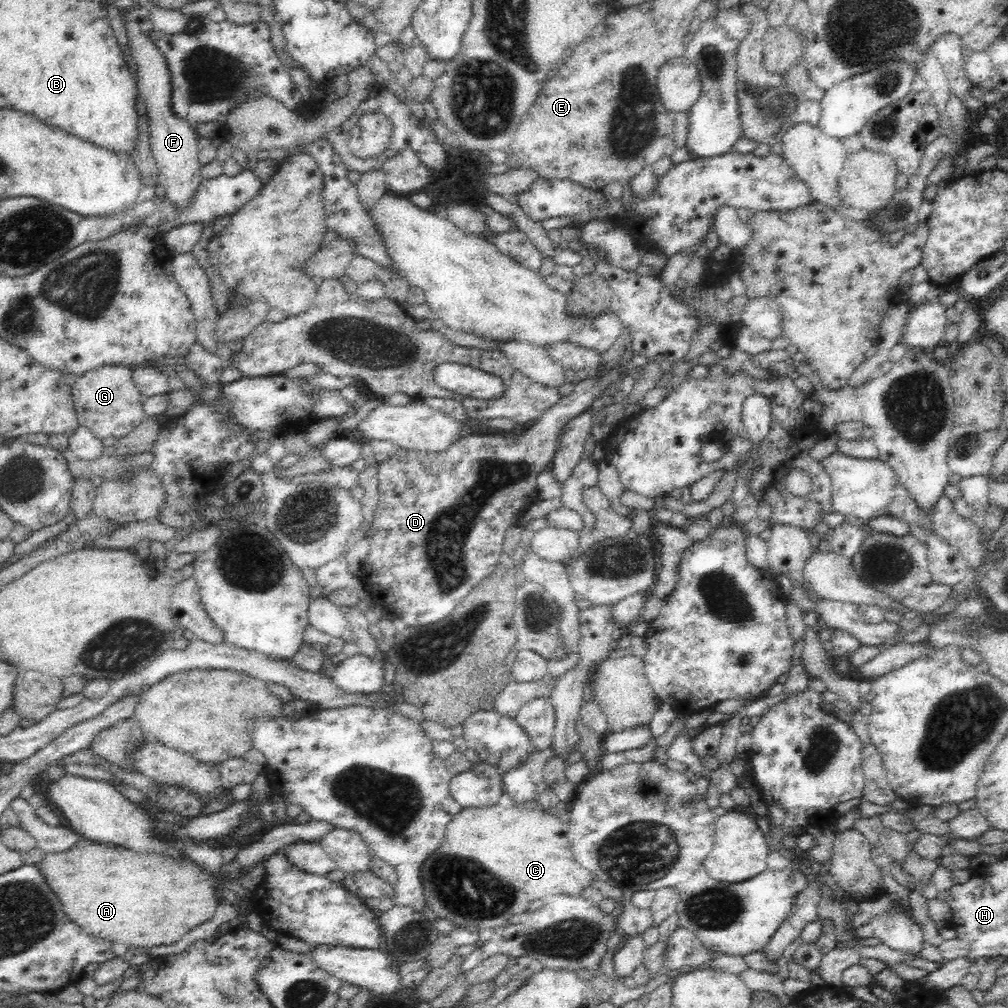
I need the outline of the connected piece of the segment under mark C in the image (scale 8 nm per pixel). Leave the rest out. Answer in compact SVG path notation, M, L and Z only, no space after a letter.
M491 805L485 808L466 808L458 812L448 824L447 832L438 850L428 856L420 868L425 905L436 916L448 919L454 926L483 930L504 926L514 914L520 914L538 905L538 898L548 894L580 897L586 886L592 885L592 873L574 860L567 840L569 824L539 808L507 808Z

